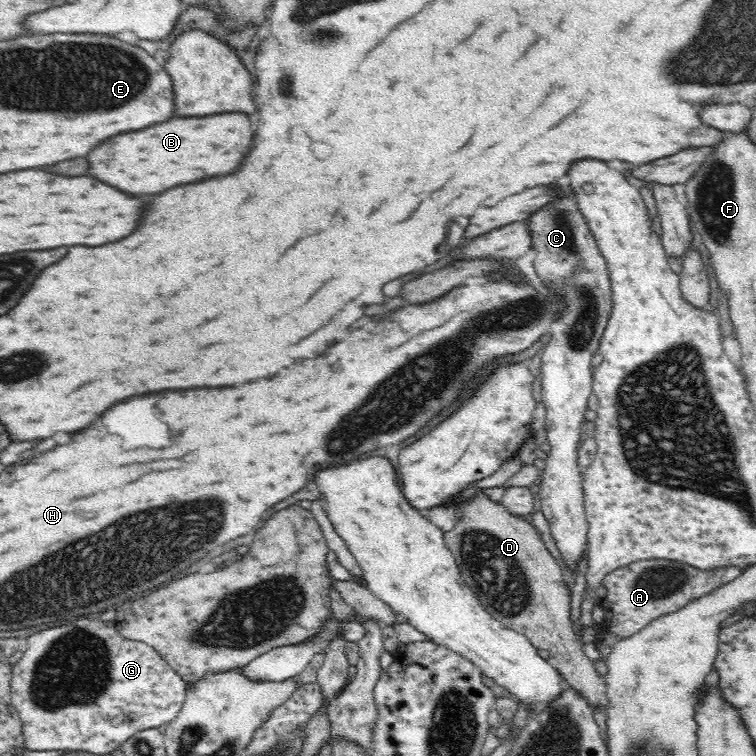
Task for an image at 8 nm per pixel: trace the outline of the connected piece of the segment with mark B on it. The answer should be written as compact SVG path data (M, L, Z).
M228 114L198 119L180 119L176 116L160 124L118 133L109 140L102 141L87 156L90 176L104 180L104 184L116 184L116 188L124 188L124 192L136 192L136 196L156 196L164 192L164 188L176 188L176 184L192 184L192 180L200 180L200 176L224 176L224 172L232 172L232 168L236 168L236 164L248 156L254 135L252 122L246 115Z

